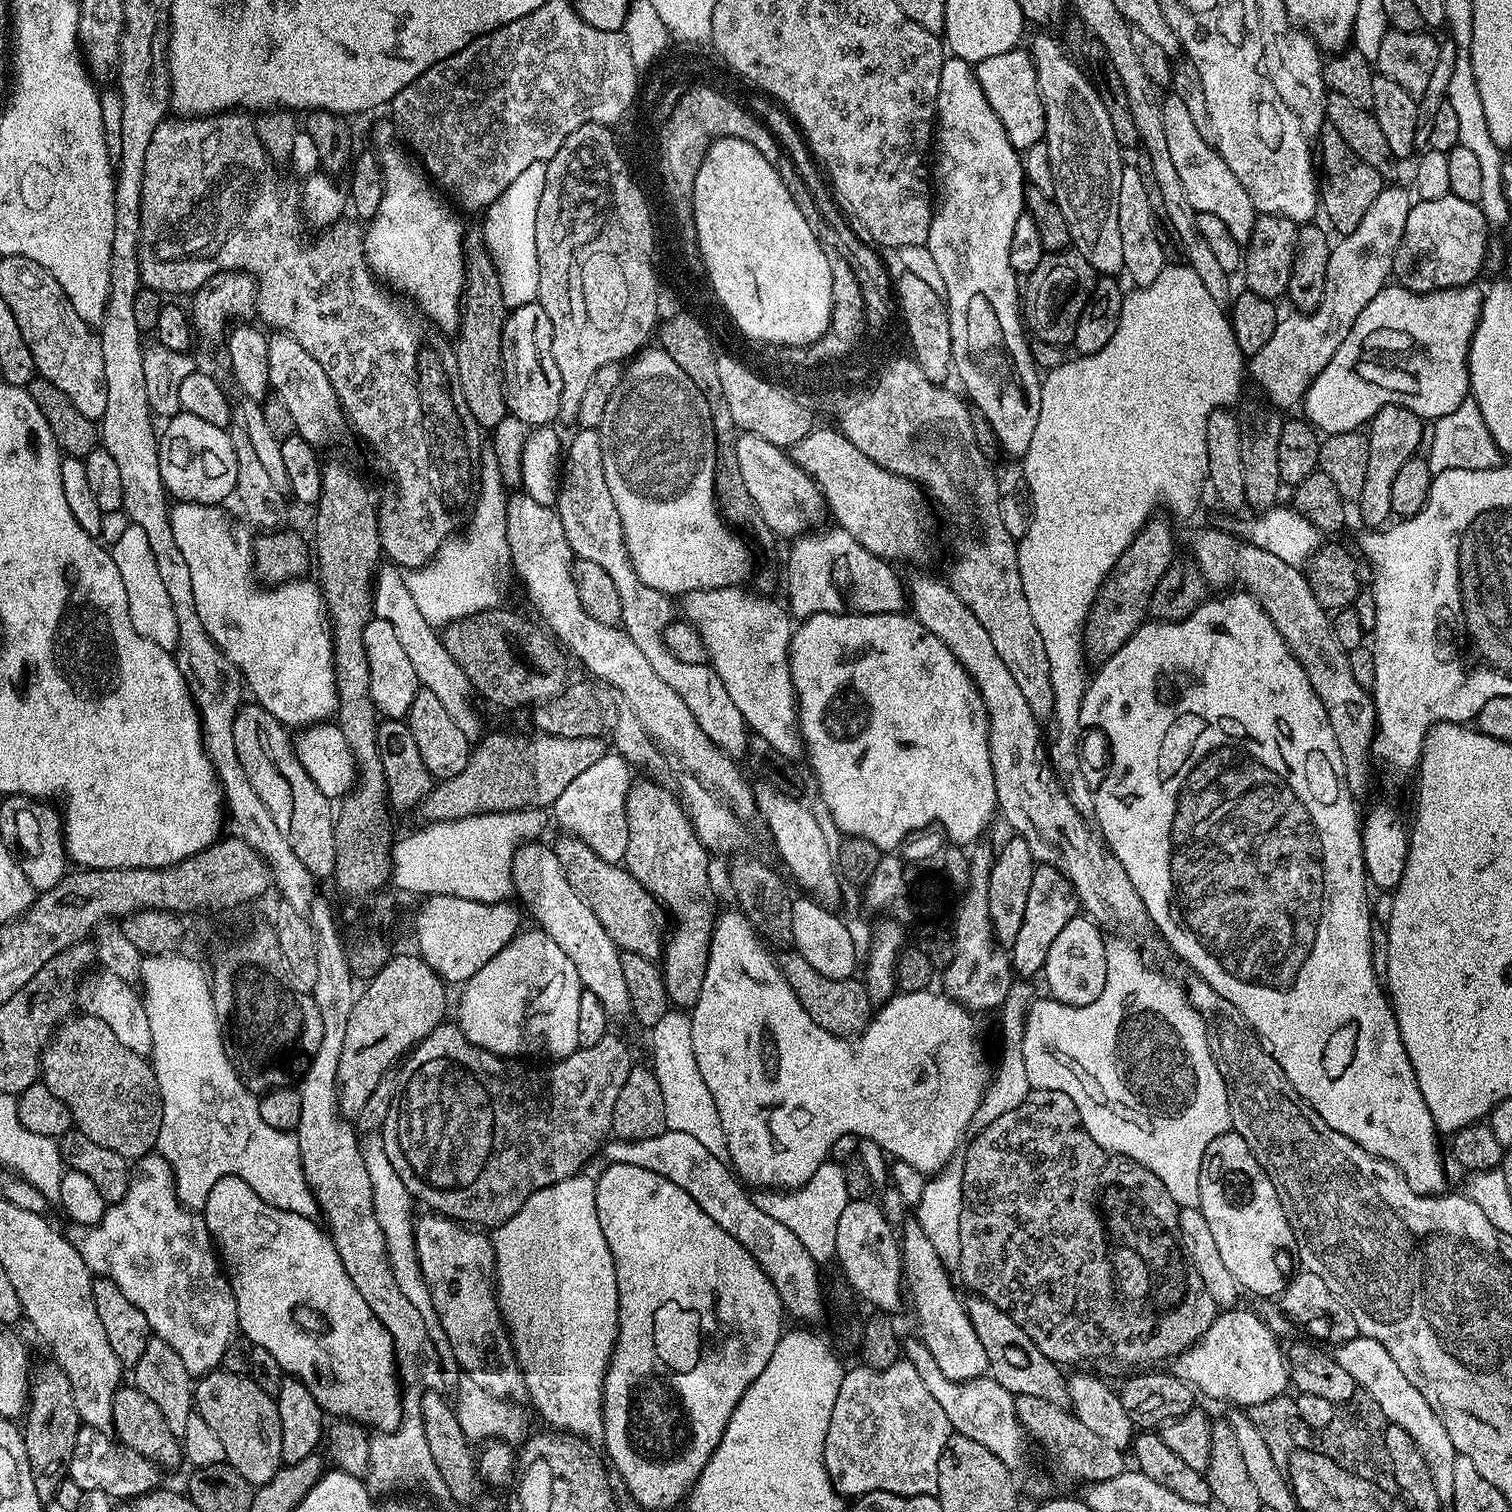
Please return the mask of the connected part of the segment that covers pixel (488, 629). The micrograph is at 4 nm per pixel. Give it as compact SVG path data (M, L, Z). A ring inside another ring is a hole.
M501 606L447 625L442 639L451 658L465 672L476 692L480 691L490 703L500 708L527 709L561 696L570 684L561 645L537 624L523 620L518 613Z

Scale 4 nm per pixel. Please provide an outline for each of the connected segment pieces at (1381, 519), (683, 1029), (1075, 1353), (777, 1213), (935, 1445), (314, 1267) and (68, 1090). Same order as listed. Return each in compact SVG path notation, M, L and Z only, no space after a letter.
M1387 404L1382 406L1382 410L1378 410L1378 414L1372 416L1366 428L1366 435L1370 446L1370 459L1366 462L1366 483L1362 485L1358 507L1361 518L1368 523L1365 525L1369 529L1376 530L1389 523L1392 516L1390 493L1394 478L1401 466L1421 451L1420 439L1425 439L1426 424L1418 414L1414 414L1414 410L1406 406Z
M669 1010L662 1014L658 1026L650 1030L652 1036L652 1061L650 1067L658 1078L662 1090L662 1102L666 1106L666 1122L669 1132L691 1134L702 1142L710 1154L723 1157L728 1151L722 1134L722 1118L718 1118L718 1106L714 1106L714 1094L706 1090L706 1082L698 1070L698 1058L694 1058L692 1018L687 1011Z
M1041 1088L1029 1091L1020 1105L996 1118L976 1136L971 1137L967 1144L962 1152L964 1165L959 1229L961 1262L958 1276L973 1288L973 1293L983 1296L985 1300L998 1306L998 1310L1014 1318L1014 1322L1018 1322L1018 1326L1022 1326L1022 1330L1030 1334L1030 1342L1034 1342L1034 1346L1038 1346L1038 1350L1042 1350L1046 1358L1055 1360L1061 1366L1074 1364L1078 1360L1113 1360L1116 1364L1156 1364L1159 1360L1168 1362L1191 1344L1197 1344L1202 1334L1210 1330L1217 1318L1218 1309L1178 1239L1180 1205L1174 1202L1174 1198L1170 1198L1170 1190L1166 1190L1158 1174L1146 1170L1146 1166L1122 1154L1107 1152L1102 1146L1098 1146L1098 1142L1094 1142L1094 1138L1090 1138L1090 1134L1080 1123L1078 1106L1074 1106L1074 1098L1070 1098L1070 1094L1062 1094L1062 1090Z
M822 1163L801 1188L760 1190L755 1193L754 1199L762 1211L774 1218L774 1222L782 1222L782 1226L786 1226L786 1230L790 1230L790 1234L806 1246L813 1260L823 1262L835 1254L836 1243L842 1240L842 1225L849 1202L843 1163Z
M907 1358L894 1362L894 1366L886 1366L886 1370L849 1367L842 1378L838 1398L834 1398L834 1410L826 1430L824 1468L828 1479L848 1498L864 1496L868 1492L935 1496L938 1490L938 1458L942 1458L942 1450L951 1435L953 1430L942 1406L938 1406L930 1390L926 1390L922 1378L918 1378L918 1370L914 1370Z
M224 1176L218 1182L214 1182L204 1203L202 1215L208 1227L208 1233L211 1234L215 1247L218 1249L219 1259L230 1277L239 1331L248 1338L251 1344L270 1350L270 1354L274 1354L274 1358L278 1358L278 1366L283 1368L289 1377L300 1380L306 1386L306 1390L310 1390L310 1394L314 1394L318 1406L324 1409L329 1417L355 1420L357 1424L381 1432L392 1432L398 1427L404 1416L404 1402L402 1385L398 1379L396 1367L396 1348L392 1345L392 1339L386 1326L382 1326L382 1322L378 1322L374 1310L370 1310L370 1306L366 1306L366 1298L362 1298L362 1294L358 1294L358 1286L354 1286L354 1282L350 1282L350 1274L346 1274L346 1270L342 1266L342 1258L334 1246L331 1235L321 1225L320 1229L312 1221L311 1215L303 1216L294 1210L270 1206L262 1198L258 1198L258 1194L245 1180L237 1176Z
M83 1014L65 1020L53 1032L40 1057L40 1076L50 1094L62 1098L72 1111L75 1131L86 1134L98 1146L122 1154L129 1162L156 1148L162 1126L162 1098L156 1072L145 1057L122 1046L106 1022Z

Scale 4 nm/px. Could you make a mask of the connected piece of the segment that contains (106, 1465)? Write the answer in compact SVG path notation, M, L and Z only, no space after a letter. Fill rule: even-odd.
M81 1426L74 1442L74 1454L70 1454L68 1476L78 1482L84 1492L102 1490L113 1498L131 1498L153 1491L159 1485L156 1483L159 1482L162 1472L151 1460L147 1460L128 1445L117 1442L109 1433Z

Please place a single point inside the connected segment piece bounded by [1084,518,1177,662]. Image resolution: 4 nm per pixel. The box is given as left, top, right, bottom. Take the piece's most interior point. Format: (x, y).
(1121, 608)

